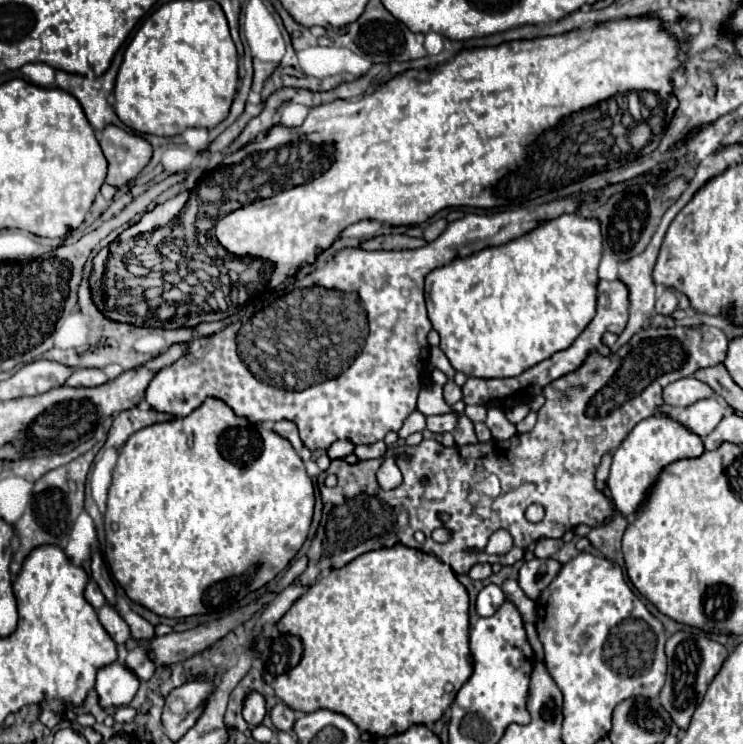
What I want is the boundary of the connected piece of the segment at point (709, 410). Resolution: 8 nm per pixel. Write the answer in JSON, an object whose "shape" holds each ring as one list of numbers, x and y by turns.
{"shape":[[706,398,706,400,700,400,698,404,680,408,674,414,674,420,680,422,684,428,688,428,692,434,706,438,718,426,724,414,726,410,716,398]]}

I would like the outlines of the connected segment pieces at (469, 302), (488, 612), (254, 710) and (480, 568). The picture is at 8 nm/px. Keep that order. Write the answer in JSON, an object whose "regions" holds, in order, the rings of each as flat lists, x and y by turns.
{"regions":[[[562,214,518,240,486,248,466,258,456,258,432,270,426,276,428,318,440,334,440,348,454,370,468,378,510,378,566,350,594,318,600,256,602,232,598,220]],[[496,584,484,586,480,590,478,598,476,598,476,612,478,612,478,616,492,616,500,608,502,600,504,600,504,592,502,592,500,586,496,586]],[[252,690,246,694,244,698,244,704,242,704,242,716,244,720,254,728,258,724,262,724,264,716,266,716,266,700,260,692]],[[476,564,476,566,470,568,470,572,468,572,468,576,470,576,472,580,484,580,484,578,488,578,490,574,492,574,490,564]]]}

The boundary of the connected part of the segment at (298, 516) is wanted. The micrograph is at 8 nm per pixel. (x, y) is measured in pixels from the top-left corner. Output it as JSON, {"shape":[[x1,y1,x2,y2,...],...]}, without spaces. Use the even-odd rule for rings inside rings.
{"shape":[[206,400,200,408,196,408,186,418,146,426,134,432,128,438,128,442,120,448,118,464,112,474,112,486,108,490,108,510,104,514,106,560,116,582,124,588,126,596,132,602,152,610,158,616,166,616,166,618,188,618,188,616,204,616,204,614,222,616,222,614,232,612,250,592,264,588,282,570,286,570,286,566,298,554,298,550,302,548,308,536,310,522,312,522,312,510,314,510,314,484,308,478,304,464,300,456,294,452,294,448,290,446,290,442,282,440,282,436,278,436,270,428,260,428,260,426,250,424,246,418,234,416,234,412,226,408,226,404,222,404,222,400],[190,434,194,434,192,448,188,448,186,444]]}

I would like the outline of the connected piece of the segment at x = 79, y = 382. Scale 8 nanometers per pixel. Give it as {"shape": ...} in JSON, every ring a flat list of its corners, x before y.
{"shape":[[78,368,70,378,68,386,102,386,108,382,108,376,100,368]]}

